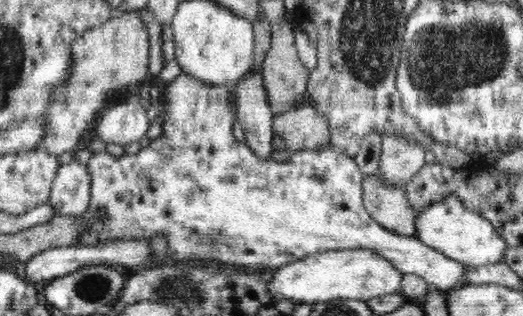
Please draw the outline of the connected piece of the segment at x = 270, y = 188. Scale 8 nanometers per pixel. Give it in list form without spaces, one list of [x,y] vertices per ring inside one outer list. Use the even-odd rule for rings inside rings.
[[[181,71],[177,78],[171,82],[165,83],[163,94],[165,95],[165,112],[163,112],[163,132],[152,141],[146,141],[136,154],[124,153],[122,156],[113,156],[107,151],[98,154],[92,154],[87,164],[89,175],[91,175],[91,196],[89,210],[83,213],[81,217],[81,236],[77,245],[94,245],[95,243],[105,241],[114,241],[115,239],[145,239],[149,241],[151,236],[157,236],[158,232],[162,232],[167,239],[167,252],[175,263],[177,261],[185,261],[189,263],[215,263],[215,265],[229,265],[239,267],[239,269],[253,269],[262,271],[265,269],[277,270],[280,266],[288,265],[290,262],[303,258],[310,254],[318,255],[320,252],[328,250],[350,249],[353,247],[369,247],[373,251],[377,251],[379,255],[391,261],[403,276],[406,274],[415,274],[423,280],[427,281],[431,286],[448,293],[463,283],[465,278],[465,264],[445,256],[439,250],[429,247],[425,242],[421,241],[417,236],[398,235],[393,231],[385,229],[385,227],[375,222],[371,215],[366,211],[362,197],[362,180],[364,174],[357,166],[354,158],[345,154],[343,149],[337,148],[331,144],[320,149],[299,149],[291,151],[289,160],[279,162],[269,158],[259,157],[247,143],[241,143],[233,137],[233,126],[235,125],[235,115],[232,111],[230,102],[230,89],[225,85],[207,85],[199,79],[187,75]],[[103,209],[102,216],[96,216],[96,212]]]

